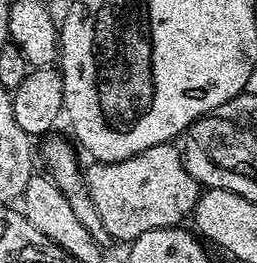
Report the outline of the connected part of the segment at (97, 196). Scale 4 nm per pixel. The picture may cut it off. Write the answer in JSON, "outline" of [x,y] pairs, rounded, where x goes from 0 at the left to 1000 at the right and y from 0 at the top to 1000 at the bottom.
{"outline":[[[677,540],[595,551],[518,597],[467,620],[393,620],[381,612],[350,624],[358,635],[331,650],[331,684],[342,741],[374,783],[381,821],[409,871],[428,886],[436,913],[494,909],[521,916],[549,901],[549,886],[580,886],[580,871],[630,863],[693,863],[716,844],[712,829],[755,806],[782,738],[782,700],[735,658],[712,624],[708,570]]]}

